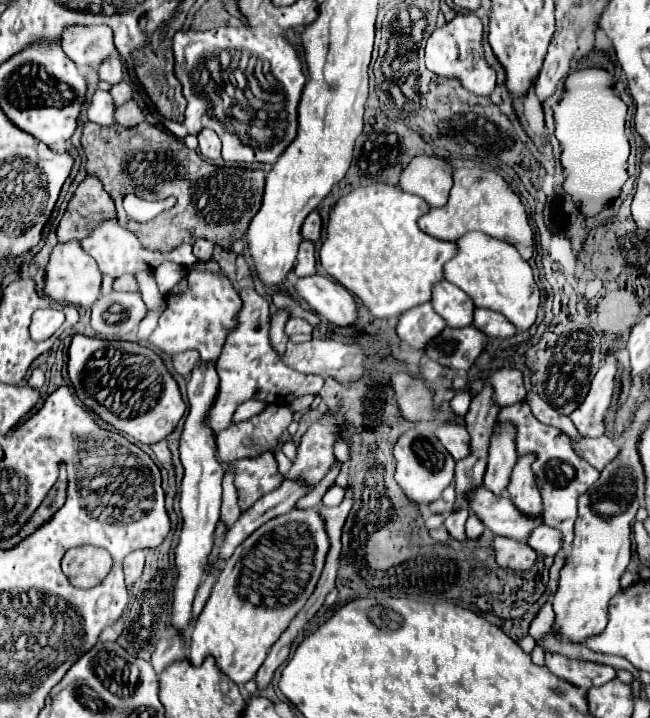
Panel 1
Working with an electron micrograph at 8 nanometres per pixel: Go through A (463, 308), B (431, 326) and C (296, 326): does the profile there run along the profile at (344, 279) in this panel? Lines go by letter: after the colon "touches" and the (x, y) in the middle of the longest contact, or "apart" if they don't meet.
A: touches (431, 289)
B: touches (413, 306)
C: apart

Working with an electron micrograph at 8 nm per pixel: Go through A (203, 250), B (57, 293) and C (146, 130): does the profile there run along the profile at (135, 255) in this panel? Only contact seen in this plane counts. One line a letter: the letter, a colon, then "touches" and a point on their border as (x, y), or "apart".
A: touches (192, 251)
B: touches (90, 256)
C: touches (142, 244)

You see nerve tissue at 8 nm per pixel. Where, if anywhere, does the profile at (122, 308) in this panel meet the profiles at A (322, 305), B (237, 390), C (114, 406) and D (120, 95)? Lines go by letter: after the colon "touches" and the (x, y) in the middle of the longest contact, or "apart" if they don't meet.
A: apart
B: apart
C: touches (108, 338)
D: apart

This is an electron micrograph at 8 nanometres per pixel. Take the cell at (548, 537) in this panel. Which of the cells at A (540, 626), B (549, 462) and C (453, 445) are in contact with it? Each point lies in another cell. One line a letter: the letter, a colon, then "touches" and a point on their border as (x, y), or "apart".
A: apart
B: touches (557, 530)
C: apart

